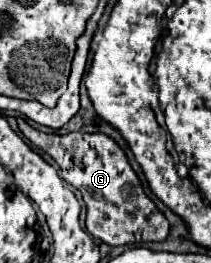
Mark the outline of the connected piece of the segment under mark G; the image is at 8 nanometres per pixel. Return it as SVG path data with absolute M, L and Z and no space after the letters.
M18 119L18 129L32 145L46 151L62 169L62 179L82 193L86 203L86 229L106 245L130 245L144 241L164 241L170 225L156 205L146 197L140 179L132 171L126 153L104 133L42 133Z

